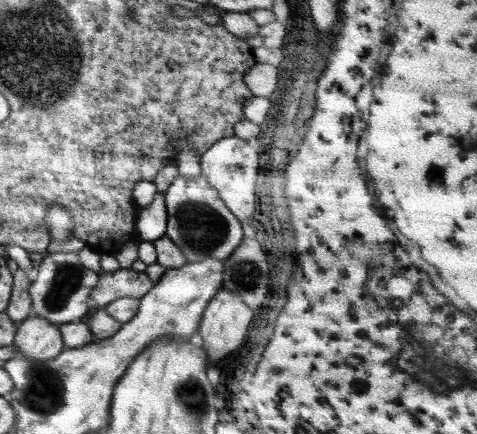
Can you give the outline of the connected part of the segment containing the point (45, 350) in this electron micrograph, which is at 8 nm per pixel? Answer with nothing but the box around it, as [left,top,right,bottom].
[13,317,66,361]

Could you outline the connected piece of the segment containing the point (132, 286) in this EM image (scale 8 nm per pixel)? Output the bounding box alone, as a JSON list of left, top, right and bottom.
[90,268,155,308]

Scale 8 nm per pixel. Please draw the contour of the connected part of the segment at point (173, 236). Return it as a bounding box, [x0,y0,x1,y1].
[164,175,243,262]

